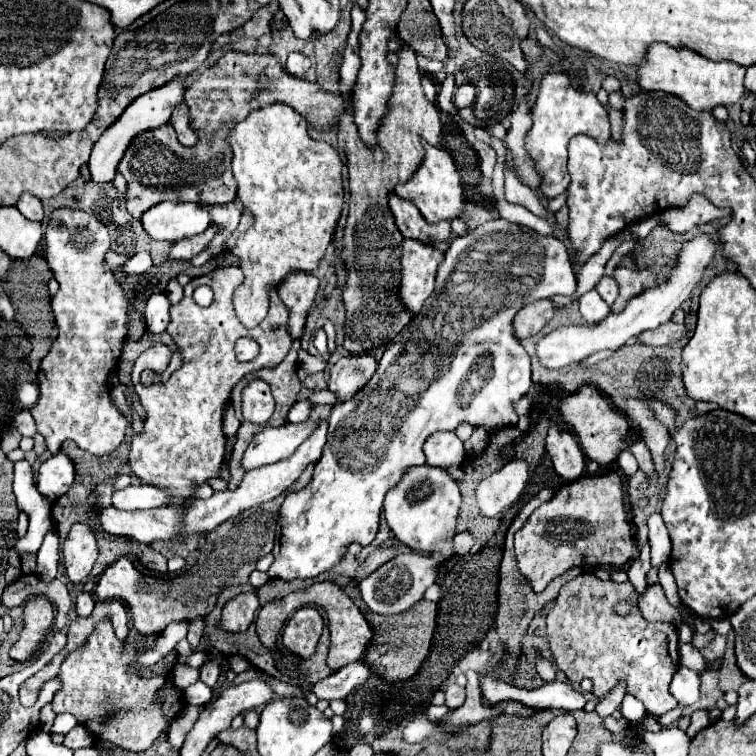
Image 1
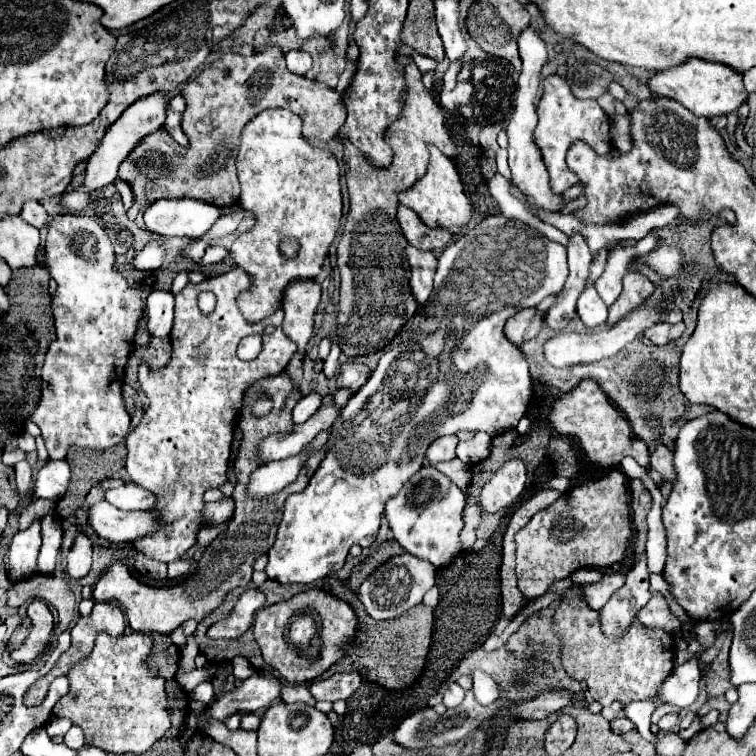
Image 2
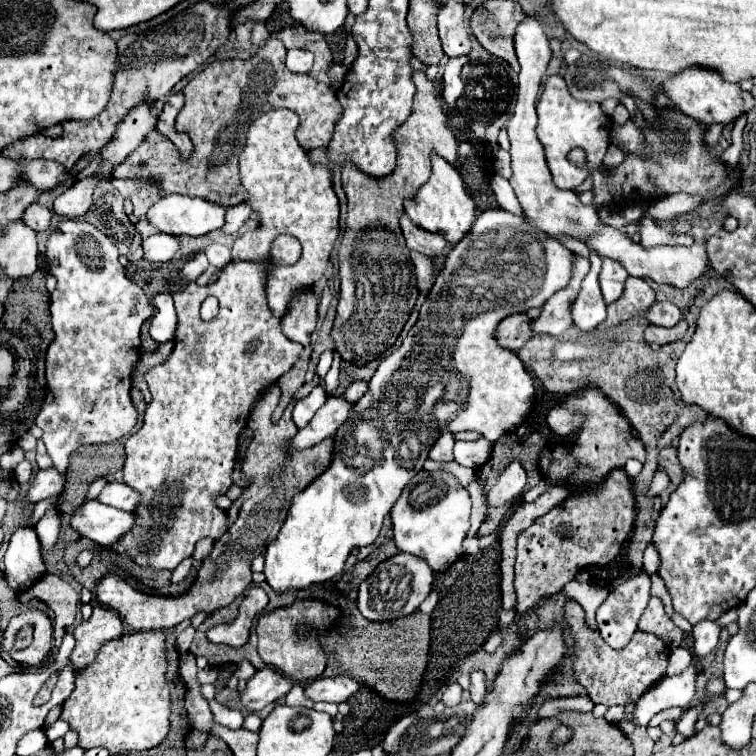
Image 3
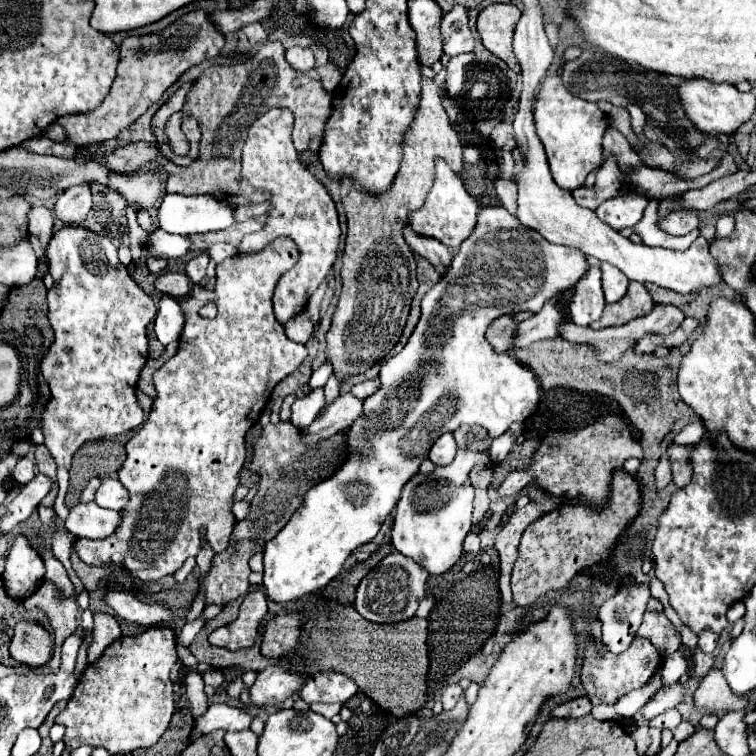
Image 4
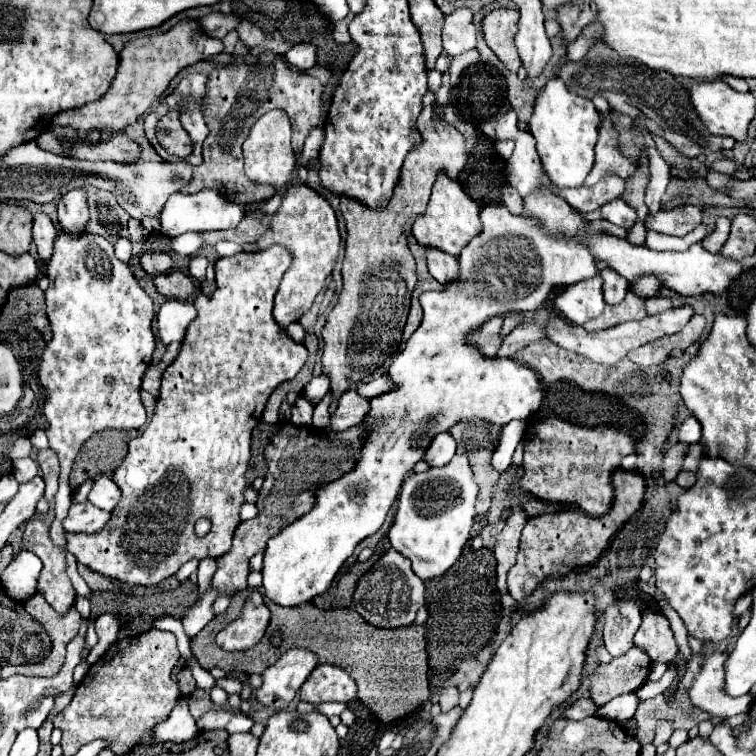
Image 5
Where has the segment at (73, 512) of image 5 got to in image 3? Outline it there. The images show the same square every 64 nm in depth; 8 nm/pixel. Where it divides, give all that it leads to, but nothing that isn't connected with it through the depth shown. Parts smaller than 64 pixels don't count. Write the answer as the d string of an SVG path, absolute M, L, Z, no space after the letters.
M90 500L76 510L70 524L76 532L80 532L80 536L104 546L112 546L132 530L134 522L134 512L122 512L98 500Z

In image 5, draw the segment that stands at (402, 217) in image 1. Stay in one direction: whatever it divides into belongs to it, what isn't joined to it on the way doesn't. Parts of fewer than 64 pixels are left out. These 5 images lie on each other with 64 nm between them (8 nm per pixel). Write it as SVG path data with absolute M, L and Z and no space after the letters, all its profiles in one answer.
M422 246L424 254L426 254L426 260L428 260L428 270L430 274L440 282L440 284L446 284L448 280L456 278L456 258L434 248L434 246Z

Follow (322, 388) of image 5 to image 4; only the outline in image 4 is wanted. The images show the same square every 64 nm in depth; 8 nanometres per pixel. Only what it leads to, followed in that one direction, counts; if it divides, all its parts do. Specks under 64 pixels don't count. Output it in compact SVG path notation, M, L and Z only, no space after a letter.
M324 360L324 362L320 364L320 368L316 368L316 370L312 372L312 376L310 376L310 386L312 386L312 390L314 390L314 388L322 388L322 386L326 384L326 380L328 380L330 374L332 374L332 366L330 366L328 360Z

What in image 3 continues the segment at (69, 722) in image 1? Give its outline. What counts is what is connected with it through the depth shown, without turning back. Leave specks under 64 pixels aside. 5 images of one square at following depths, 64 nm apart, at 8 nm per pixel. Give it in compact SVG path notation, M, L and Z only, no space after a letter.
M56 720L54 724L50 724L48 728L46 728L46 736L48 736L48 740L50 742L54 742L56 738L62 738L66 732L68 732L68 722L64 722L64 720Z

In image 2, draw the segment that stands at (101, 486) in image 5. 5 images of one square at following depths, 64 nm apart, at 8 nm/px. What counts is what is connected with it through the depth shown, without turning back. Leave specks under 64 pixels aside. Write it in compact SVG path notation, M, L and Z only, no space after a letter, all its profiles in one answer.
M128 482L120 488L106 490L106 500L120 510L150 510L158 498L150 490Z

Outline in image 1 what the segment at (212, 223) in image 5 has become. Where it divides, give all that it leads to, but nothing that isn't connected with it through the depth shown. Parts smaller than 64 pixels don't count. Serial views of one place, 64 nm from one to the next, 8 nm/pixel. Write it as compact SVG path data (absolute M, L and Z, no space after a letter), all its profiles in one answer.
M162 202L142 216L142 226L152 240L176 242L186 236L200 234L210 224L208 206Z

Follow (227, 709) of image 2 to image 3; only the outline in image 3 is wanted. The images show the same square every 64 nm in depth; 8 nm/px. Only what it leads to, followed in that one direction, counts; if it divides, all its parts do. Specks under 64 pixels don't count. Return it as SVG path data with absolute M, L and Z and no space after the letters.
M272 668L258 670L246 682L244 692L240 694L242 708L248 712L258 712L258 710L282 700L290 688L292 688L292 680L284 678L280 672L276 672Z

